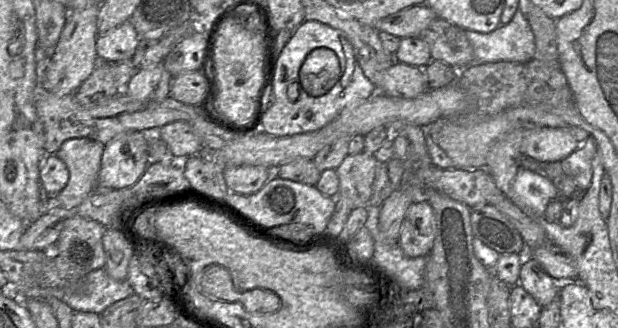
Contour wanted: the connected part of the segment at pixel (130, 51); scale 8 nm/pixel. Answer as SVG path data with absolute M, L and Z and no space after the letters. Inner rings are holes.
M126 21L120 26L98 35L96 53L100 60L116 64L131 60L139 43L139 37L134 26Z

